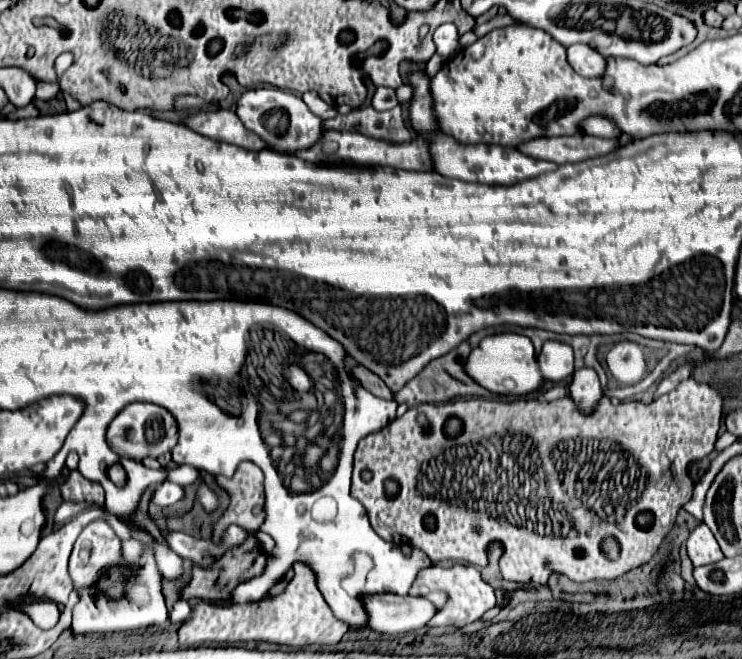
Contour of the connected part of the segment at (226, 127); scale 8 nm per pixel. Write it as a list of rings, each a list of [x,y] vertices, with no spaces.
[[[217,110],[217,112],[199,112],[195,116],[191,116],[185,122],[191,130],[209,136],[213,140],[221,140],[227,144],[235,144],[241,146],[245,150],[263,150],[267,148],[267,144],[253,134],[251,130],[247,130],[241,120],[237,118],[235,112],[231,110]]]

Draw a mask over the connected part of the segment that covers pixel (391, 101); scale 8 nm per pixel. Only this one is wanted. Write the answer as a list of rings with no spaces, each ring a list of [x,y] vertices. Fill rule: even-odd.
[[[377,88],[375,96],[373,96],[373,108],[375,110],[391,110],[395,108],[399,102],[397,102],[397,96],[395,96],[395,90],[393,88]]]

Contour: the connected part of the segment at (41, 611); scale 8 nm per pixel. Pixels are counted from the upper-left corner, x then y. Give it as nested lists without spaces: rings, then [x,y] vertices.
[[[47,600],[31,602],[31,604],[21,606],[21,610],[25,610],[33,618],[33,622],[43,630],[53,628],[59,620],[59,608],[55,602],[47,602]]]

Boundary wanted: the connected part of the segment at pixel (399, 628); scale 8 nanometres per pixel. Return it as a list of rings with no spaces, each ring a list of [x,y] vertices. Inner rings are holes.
[[[371,594],[363,596],[365,610],[369,612],[369,628],[381,634],[405,634],[423,628],[437,608],[423,596],[395,596]]]

